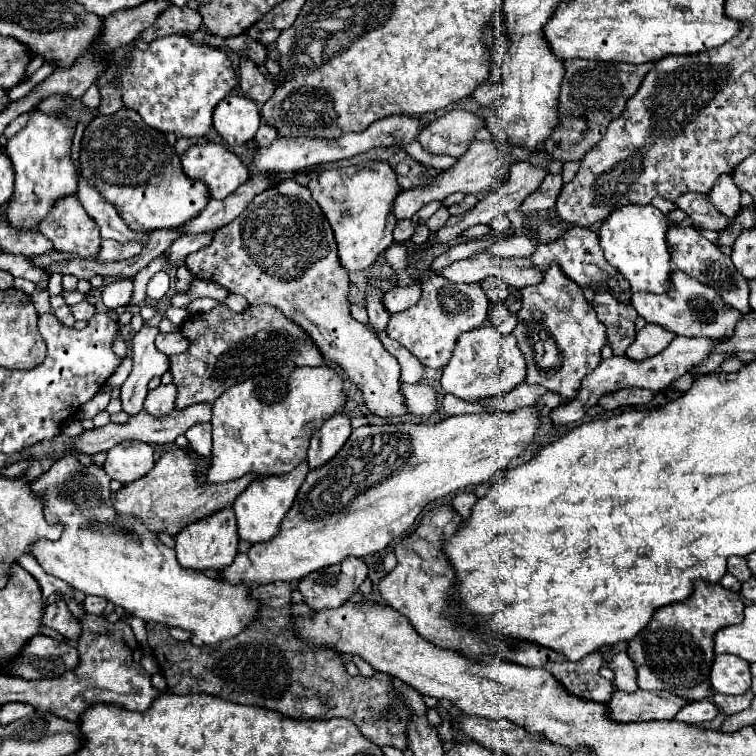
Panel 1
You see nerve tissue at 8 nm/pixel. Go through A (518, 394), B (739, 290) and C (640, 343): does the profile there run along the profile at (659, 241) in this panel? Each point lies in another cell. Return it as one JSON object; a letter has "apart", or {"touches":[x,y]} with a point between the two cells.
{"A":"apart","B":{"touches":[668,248]},"C":"apart"}

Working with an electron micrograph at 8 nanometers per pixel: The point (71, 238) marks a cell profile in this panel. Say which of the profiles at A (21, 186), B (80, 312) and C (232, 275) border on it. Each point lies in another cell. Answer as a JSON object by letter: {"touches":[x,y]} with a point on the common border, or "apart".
{"A":{"touches":[53,208]},"B":"apart","C":"apart"}

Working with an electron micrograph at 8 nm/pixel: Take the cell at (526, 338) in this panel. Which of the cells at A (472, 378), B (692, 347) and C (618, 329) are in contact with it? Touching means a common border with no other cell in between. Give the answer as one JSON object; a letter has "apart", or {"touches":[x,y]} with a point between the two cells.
{"A":{"touches":[522,354]},"B":{"touches":[581,381]},"C":{"touches":[600,321]}}

